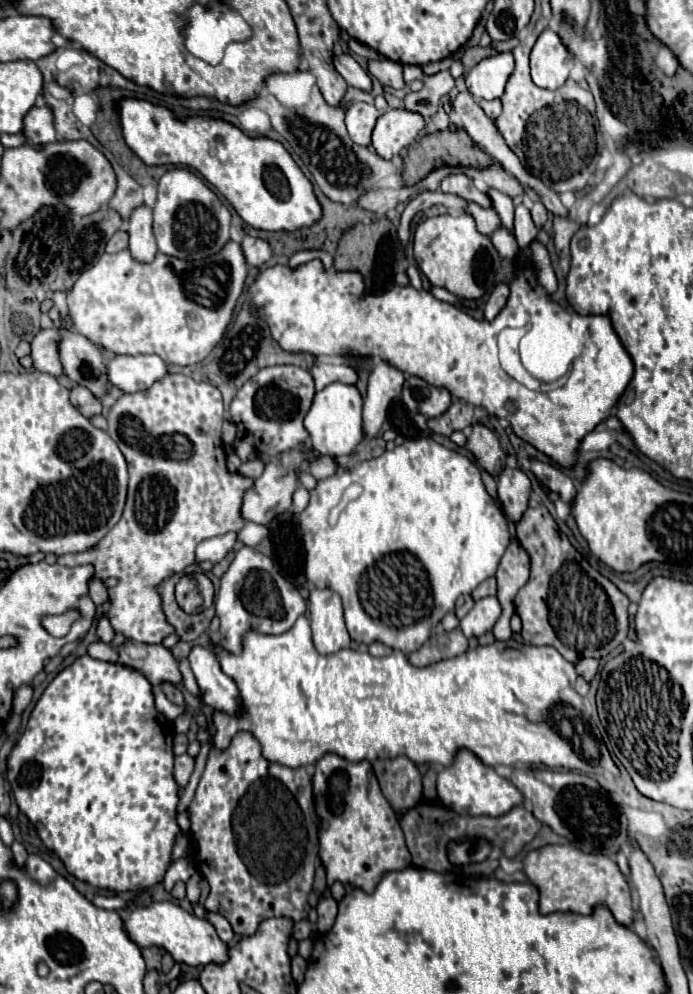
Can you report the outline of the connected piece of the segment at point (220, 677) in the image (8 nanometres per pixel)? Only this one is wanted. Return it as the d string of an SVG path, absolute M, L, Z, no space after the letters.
M192 647L188 661L204 695L204 703L226 713L236 713L240 709L236 683L220 669L214 653L206 647Z

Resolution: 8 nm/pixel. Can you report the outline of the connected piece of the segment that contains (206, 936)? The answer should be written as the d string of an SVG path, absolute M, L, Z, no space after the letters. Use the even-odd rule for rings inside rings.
M160 901L150 905L130 905L126 907L126 915L122 915L124 931L138 947L164 947L176 961L186 965L208 965L208 963L222 963L228 959L228 947L222 943L216 935L216 929L212 923L198 919L196 915L190 915L182 907Z

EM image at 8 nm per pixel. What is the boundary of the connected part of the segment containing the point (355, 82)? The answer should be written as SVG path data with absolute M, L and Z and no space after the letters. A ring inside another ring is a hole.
M348 53L334 55L332 61L334 61L336 71L346 79L348 85L352 85L352 87L356 87L356 89L360 89L360 91L370 91L370 87L372 87L370 77L368 77L368 73L352 59L352 55L348 55Z

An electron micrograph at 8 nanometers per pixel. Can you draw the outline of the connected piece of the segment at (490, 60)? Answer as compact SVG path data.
M512 53L486 57L466 73L466 87L476 99L498 99L504 93L504 85L512 69Z

